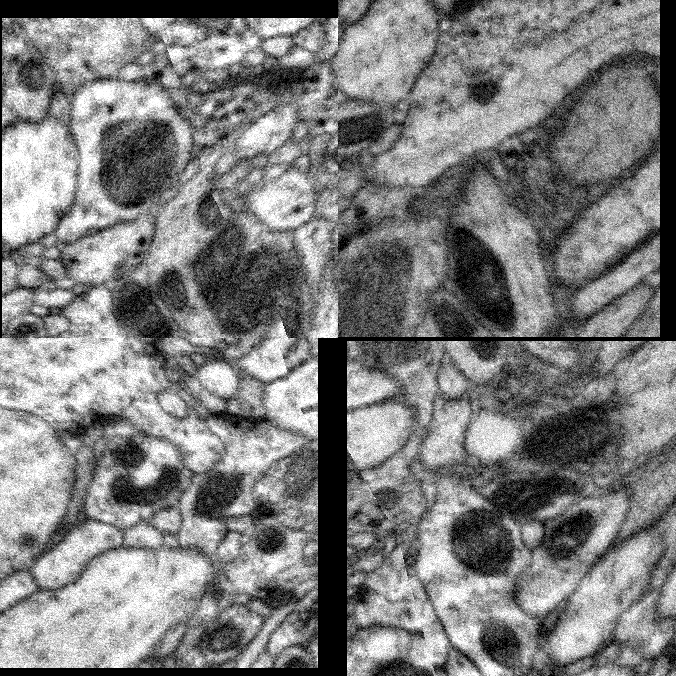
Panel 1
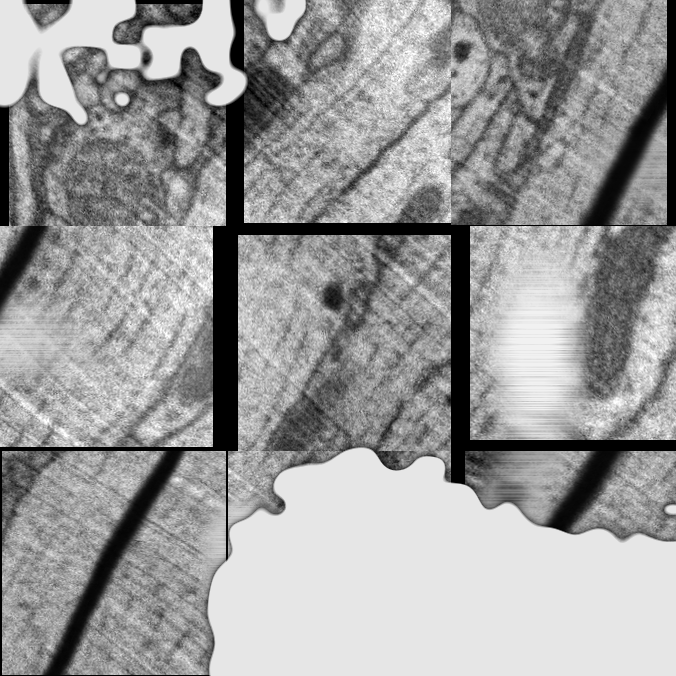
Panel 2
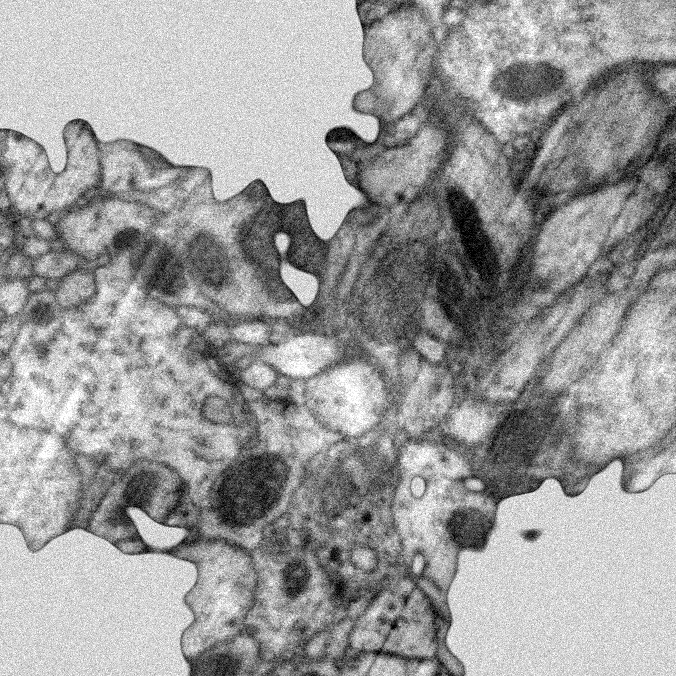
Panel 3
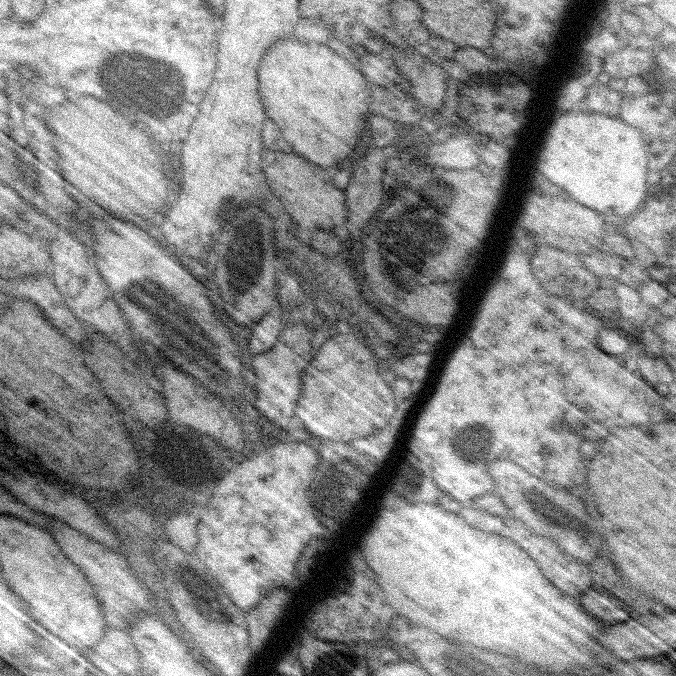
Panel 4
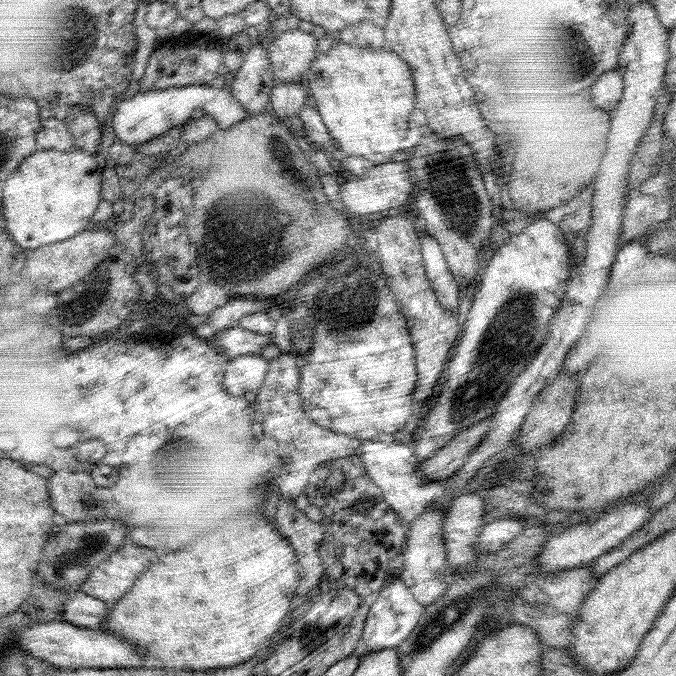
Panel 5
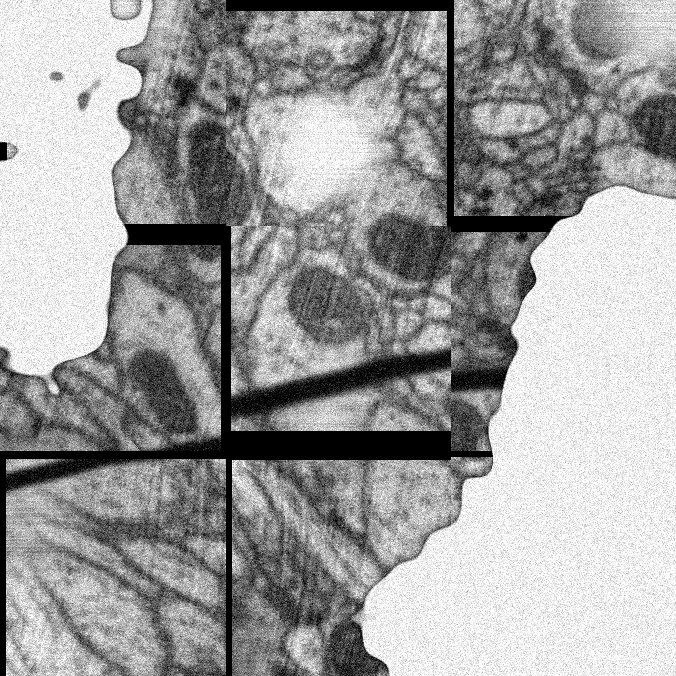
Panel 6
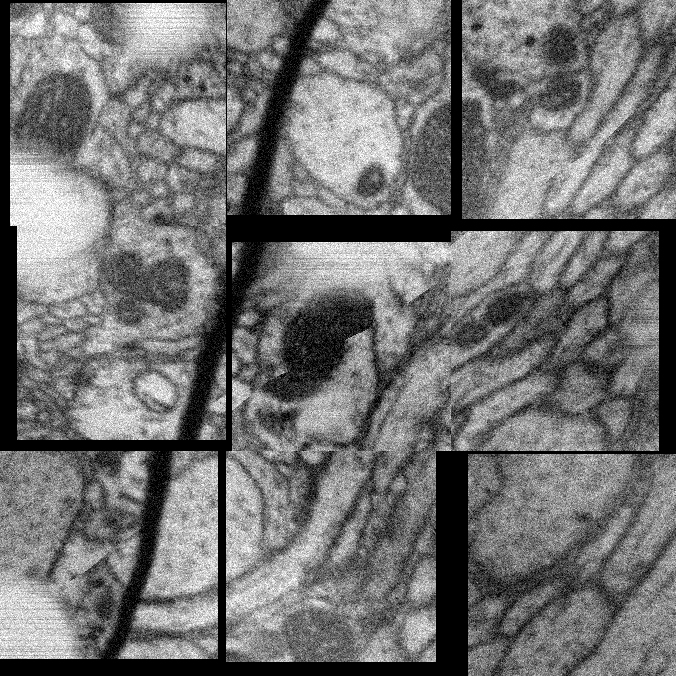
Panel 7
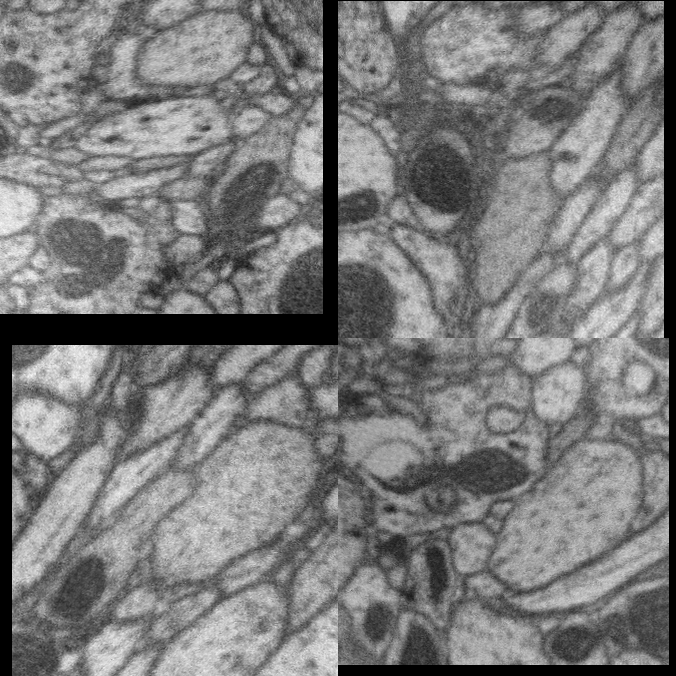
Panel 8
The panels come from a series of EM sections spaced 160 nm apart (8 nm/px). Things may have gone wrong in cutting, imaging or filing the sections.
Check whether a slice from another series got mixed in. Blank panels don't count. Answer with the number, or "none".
2

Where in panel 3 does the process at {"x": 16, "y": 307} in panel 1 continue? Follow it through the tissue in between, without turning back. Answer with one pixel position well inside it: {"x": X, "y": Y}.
{"x": 10, "y": 296}

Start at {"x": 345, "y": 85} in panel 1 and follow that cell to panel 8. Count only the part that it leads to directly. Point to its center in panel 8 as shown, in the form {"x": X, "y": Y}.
{"x": 344, "y": 169}

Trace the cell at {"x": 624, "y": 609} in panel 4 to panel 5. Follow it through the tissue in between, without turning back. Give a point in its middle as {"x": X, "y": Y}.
{"x": 86, "y": 612}

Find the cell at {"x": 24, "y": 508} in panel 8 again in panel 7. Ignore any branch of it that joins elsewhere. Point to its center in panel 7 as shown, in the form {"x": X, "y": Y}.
{"x": 281, "y": 516}

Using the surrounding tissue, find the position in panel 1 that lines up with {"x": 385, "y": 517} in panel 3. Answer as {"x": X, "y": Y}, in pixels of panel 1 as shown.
{"x": 402, "y": 529}

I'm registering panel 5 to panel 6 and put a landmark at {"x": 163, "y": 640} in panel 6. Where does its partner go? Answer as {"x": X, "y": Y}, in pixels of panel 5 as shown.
{"x": 544, "y": 639}

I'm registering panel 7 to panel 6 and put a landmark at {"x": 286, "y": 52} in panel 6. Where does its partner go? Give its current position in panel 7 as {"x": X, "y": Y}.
{"x": 353, "y": 23}

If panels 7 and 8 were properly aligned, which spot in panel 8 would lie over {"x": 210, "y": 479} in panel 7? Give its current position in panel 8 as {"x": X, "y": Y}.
{"x": 574, "y": 480}

